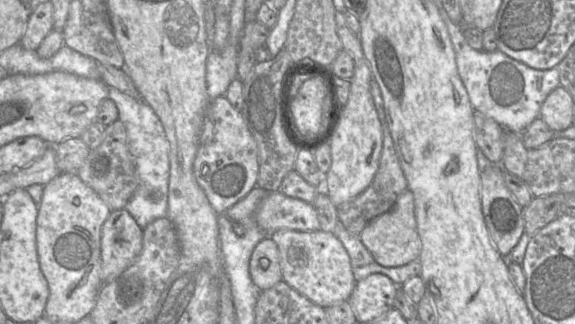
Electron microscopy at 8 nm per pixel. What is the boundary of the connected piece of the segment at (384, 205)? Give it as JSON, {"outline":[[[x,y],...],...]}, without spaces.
{"outline":[[[388,124],[382,125],[382,136],[379,167],[372,182],[357,197],[336,207],[338,220],[355,237],[360,236],[363,229],[372,219],[388,212],[395,204],[398,196],[405,190],[408,190],[408,184],[400,166]]]}

